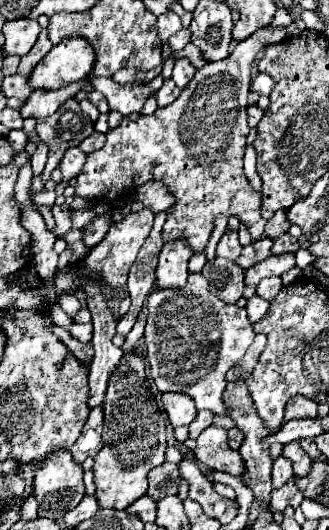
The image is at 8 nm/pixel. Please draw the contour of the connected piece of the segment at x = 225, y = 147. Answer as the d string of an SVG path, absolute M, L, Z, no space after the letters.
M263 27L263 29L255 31L253 35L249 35L245 41L239 41L239 43L235 45L235 49L233 49L225 59L205 63L205 67L201 67L201 69L193 75L193 79L189 81L189 85L181 91L181 95L179 95L171 105L167 105L167 107L159 107L153 115L131 113L129 117L123 117L123 121L121 121L115 129L109 129L109 131L107 131L105 147L87 155L85 167L83 167L81 173L77 175L75 195L77 195L77 197L83 197L83 199L89 199L89 201L101 201L101 199L105 199L107 203L115 205L115 203L119 203L121 199L125 199L129 193L133 193L137 187L141 187L141 185L145 185L145 183L149 183L149 181L161 181L161 183L169 189L169 193L175 197L173 207L167 209L167 221L165 221L165 225L163 225L163 241L165 241L165 243L175 241L175 239L183 239L183 241L187 241L187 245L193 249L193 253L201 253L201 251L205 249L205 245L207 245L211 233L213 233L215 219L217 219L219 215L225 215L225 217L231 217L231 215L233 215L233 217L237 217L243 225L247 225L251 237L253 237L253 239L259 239L259 237L263 235L263 229L265 229L265 223L267 223L267 221L261 217L261 209L259 209L261 197L253 191L253 187L249 185L249 181L247 181L247 177L245 177L245 173L243 173L245 137L247 137L247 133L249 133L249 125L247 125L247 93L249 93L249 83L251 83L251 65L253 65L257 53L259 53L261 49L265 49L267 45L271 45L271 43L279 43L281 39L285 39L285 27L275 27L275 29L267 29L267 27Z

